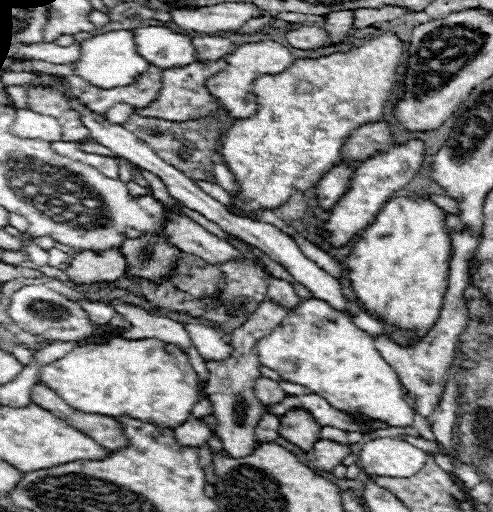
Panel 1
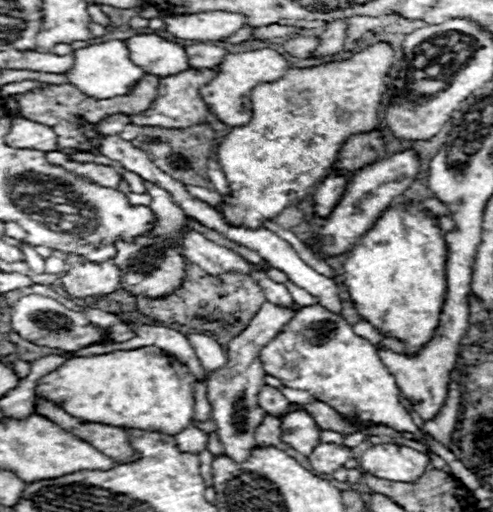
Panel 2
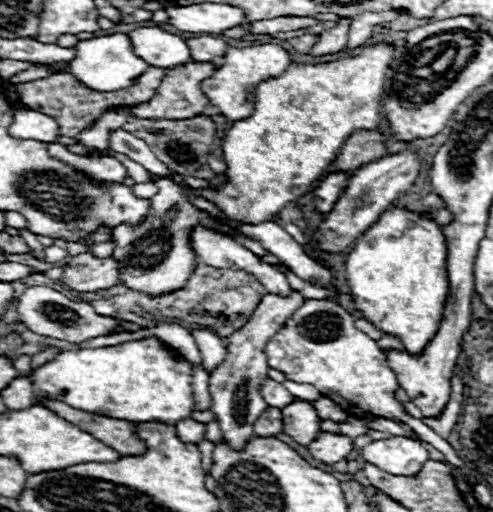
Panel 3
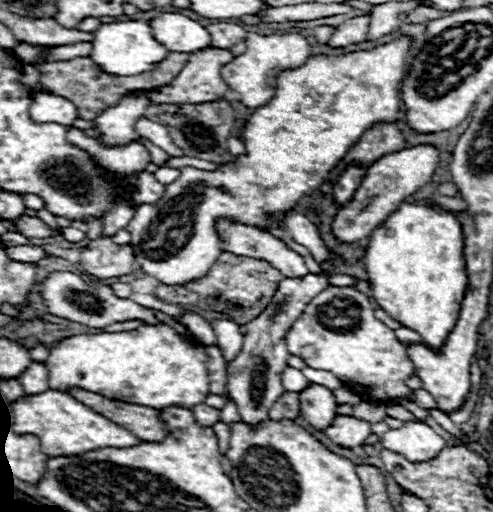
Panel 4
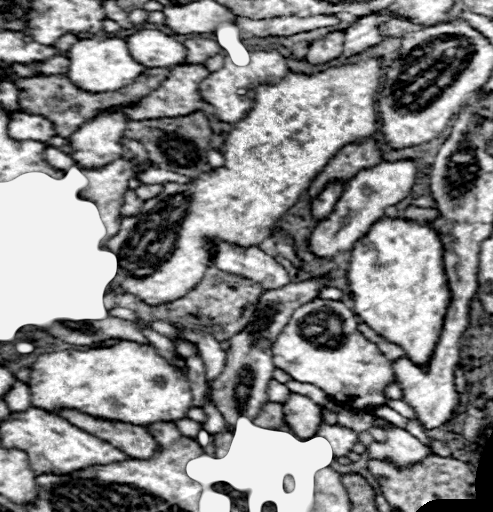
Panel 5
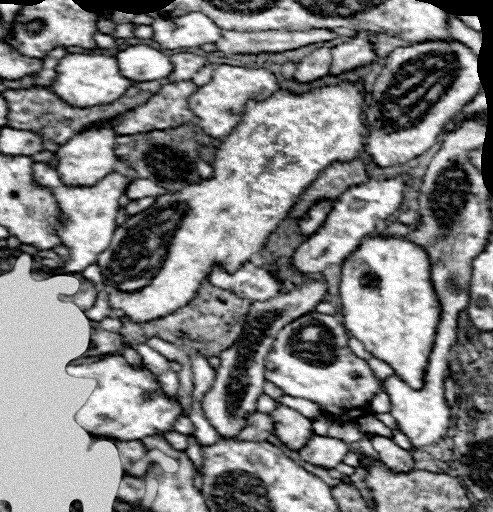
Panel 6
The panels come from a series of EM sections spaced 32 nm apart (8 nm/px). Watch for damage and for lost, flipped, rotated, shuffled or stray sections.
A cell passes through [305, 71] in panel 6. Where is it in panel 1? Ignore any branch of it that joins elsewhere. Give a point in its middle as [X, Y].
[339, 24]

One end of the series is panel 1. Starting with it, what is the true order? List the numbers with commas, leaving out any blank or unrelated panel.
1, 2, 3, 4, 5, 6

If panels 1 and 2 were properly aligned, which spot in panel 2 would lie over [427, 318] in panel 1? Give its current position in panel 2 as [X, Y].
[426, 323]

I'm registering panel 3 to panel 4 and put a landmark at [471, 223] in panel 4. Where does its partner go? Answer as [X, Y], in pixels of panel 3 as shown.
[452, 234]

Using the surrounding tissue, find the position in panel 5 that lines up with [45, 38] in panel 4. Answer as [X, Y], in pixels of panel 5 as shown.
[23, 55]

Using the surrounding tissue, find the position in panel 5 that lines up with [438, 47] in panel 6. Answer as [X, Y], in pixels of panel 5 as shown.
[448, 33]

